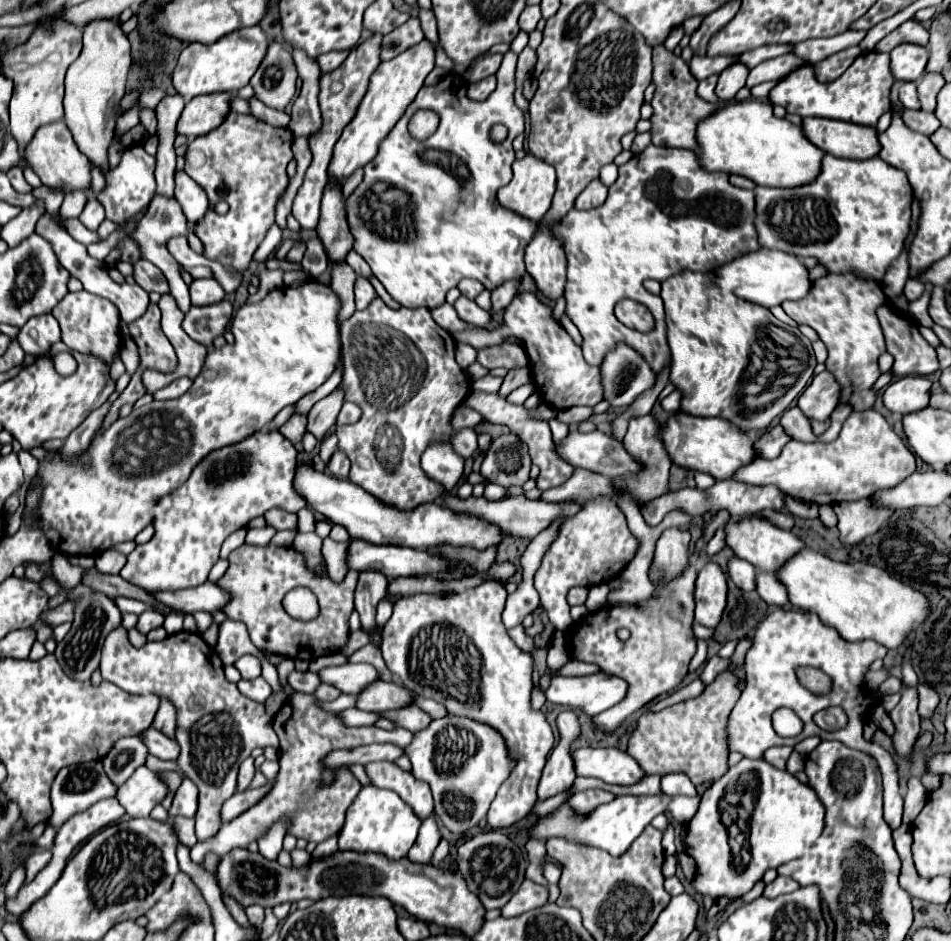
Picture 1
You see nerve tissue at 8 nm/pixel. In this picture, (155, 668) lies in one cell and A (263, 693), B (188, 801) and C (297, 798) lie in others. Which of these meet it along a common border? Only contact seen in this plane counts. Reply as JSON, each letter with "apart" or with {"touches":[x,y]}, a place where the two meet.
{"A":{"touches":[248,696]},"B":{"touches":[197,795]},"C":{"touches":[275,732]}}

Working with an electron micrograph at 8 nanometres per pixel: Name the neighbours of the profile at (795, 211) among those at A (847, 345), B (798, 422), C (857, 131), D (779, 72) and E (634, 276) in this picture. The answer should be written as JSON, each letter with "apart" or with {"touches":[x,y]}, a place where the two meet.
{"A":{"touches":[857,274]},"B":"apart","C":{"touches":[851,158]},"D":"apart","E":{"touches":[754,219]}}

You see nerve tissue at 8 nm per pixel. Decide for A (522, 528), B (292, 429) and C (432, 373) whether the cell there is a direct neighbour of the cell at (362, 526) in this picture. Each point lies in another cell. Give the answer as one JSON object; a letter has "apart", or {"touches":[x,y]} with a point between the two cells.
{"A":{"touches":[473,515]},"B":"apart","C":{"touches":[388,503]}}

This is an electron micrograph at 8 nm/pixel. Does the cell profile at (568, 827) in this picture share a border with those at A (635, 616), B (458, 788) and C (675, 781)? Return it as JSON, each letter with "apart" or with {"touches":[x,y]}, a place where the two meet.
{"A":"apart","B":"apart","C":{"touches":[678,794]}}

